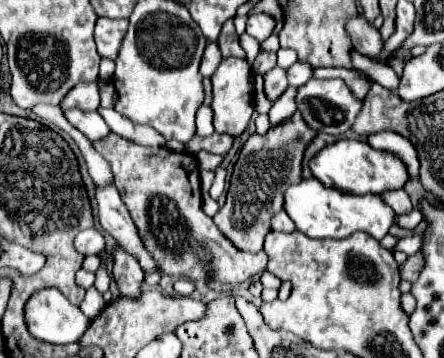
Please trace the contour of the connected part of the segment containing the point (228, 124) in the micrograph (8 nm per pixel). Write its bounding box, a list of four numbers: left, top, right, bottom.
[211,56,255,136]

